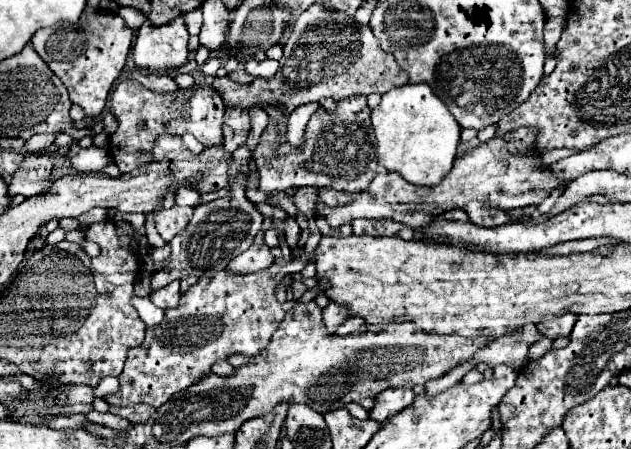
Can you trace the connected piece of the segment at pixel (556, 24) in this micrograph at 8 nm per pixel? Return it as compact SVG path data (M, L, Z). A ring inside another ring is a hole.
M555 16L545 20L545 46L555 54L555 44L565 30L565 16Z

